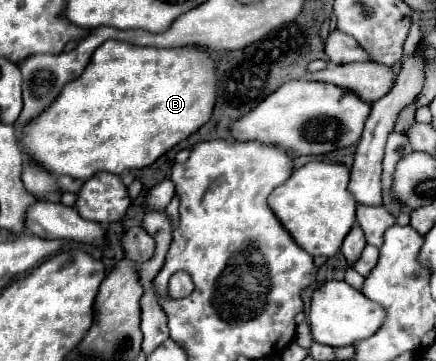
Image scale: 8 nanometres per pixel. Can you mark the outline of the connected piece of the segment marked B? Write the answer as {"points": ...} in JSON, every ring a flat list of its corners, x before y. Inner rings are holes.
{"points":[[108,40,94,52,82,76,66,84,38,120,30,120,26,128,18,128,18,144,52,176,66,174,88,180,102,170,118,176,124,170,150,166,172,146,204,126,212,114,214,100,216,72,210,54,196,48,138,48,128,42]]}

